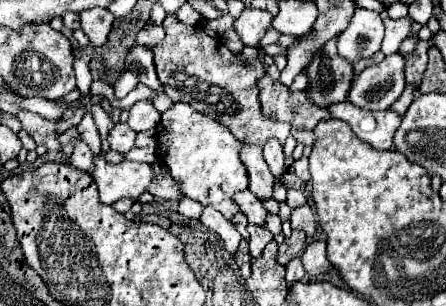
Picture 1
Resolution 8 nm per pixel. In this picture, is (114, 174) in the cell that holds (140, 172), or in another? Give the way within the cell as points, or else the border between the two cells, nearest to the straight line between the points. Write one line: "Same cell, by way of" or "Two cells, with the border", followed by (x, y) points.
Same cell, by way of (126, 184)

